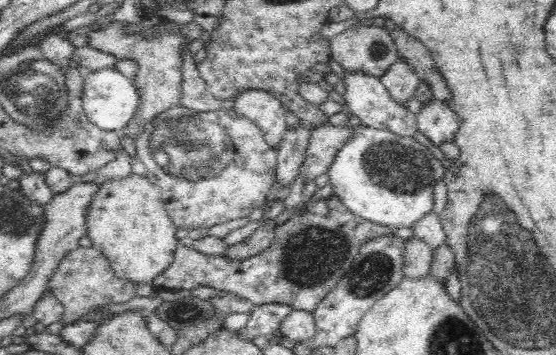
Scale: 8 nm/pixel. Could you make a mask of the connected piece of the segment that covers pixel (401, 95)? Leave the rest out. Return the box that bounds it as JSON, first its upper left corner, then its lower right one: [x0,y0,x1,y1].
[380,56,420,102]

